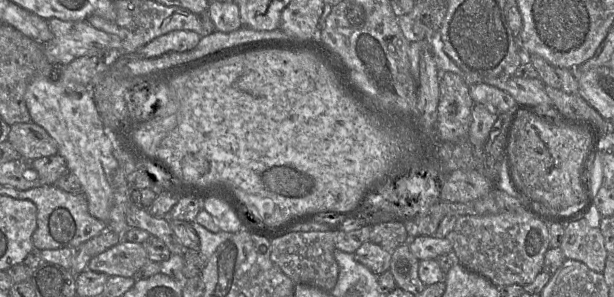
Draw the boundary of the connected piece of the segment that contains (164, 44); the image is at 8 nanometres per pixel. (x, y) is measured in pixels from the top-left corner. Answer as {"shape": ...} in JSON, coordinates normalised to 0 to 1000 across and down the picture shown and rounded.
{"shape":[[[285,101],[252,128],[221,178],[231,195],[252,195],[274,175],[301,175],[321,155],[326,114],[306,101]]]}

